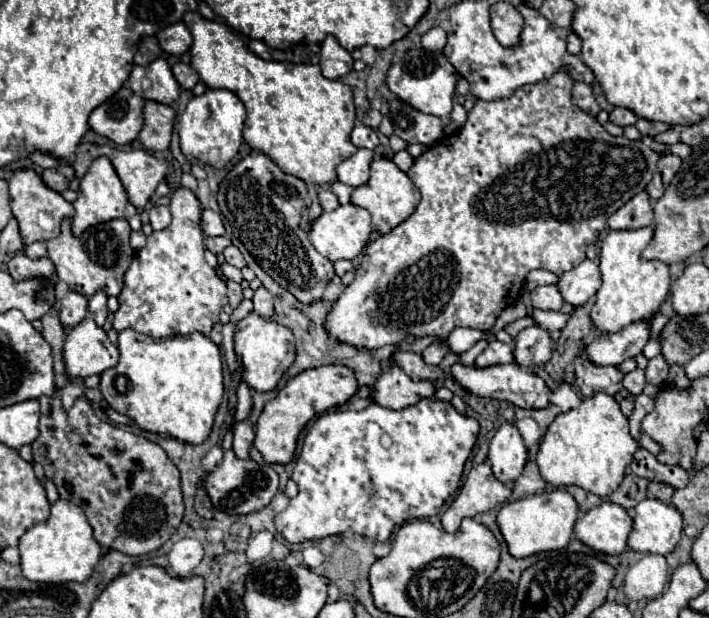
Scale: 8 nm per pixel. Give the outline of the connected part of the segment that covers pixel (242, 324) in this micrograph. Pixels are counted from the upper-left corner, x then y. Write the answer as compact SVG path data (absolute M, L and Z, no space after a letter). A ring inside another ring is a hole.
M251 312L243 320L237 322L235 330L235 354L241 360L241 376L249 388L257 392L273 390L289 366L295 362L295 338L289 328L283 328L275 320L261 318L257 312Z

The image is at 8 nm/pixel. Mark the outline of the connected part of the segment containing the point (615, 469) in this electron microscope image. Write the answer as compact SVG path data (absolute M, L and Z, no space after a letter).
M595 392L593 396L583 398L577 408L559 414L553 420L541 440L537 464L541 476L553 486L575 484L597 496L607 496L623 480L635 450L637 442L629 432L629 420L621 412L619 402L605 392Z

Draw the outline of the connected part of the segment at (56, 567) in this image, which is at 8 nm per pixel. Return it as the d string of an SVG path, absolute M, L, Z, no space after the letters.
M57 500L51 506L51 516L47 522L41 522L29 528L19 540L21 552L21 570L23 576L31 582L85 582L95 564L101 558L101 546L91 532L91 524L83 516L83 510L69 500Z

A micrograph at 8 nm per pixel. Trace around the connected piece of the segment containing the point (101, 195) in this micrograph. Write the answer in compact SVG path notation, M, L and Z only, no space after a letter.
M97 156L91 164L91 168L87 170L87 174L81 178L81 186L79 186L79 196L73 202L75 206L75 218L71 224L71 230L75 236L79 236L85 228L95 226L99 222L107 222L113 218L121 218L125 212L125 204L127 204L127 192L111 164L111 160L107 156Z

